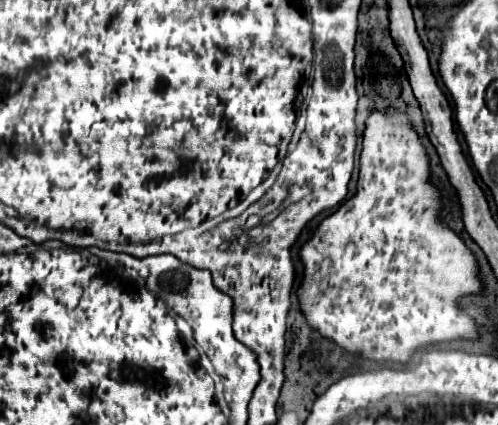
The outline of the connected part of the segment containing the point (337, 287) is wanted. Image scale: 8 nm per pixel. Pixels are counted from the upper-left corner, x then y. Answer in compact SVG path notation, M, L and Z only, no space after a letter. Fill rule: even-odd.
M372 111L372 115L366 121L366 131L364 131L364 147L362 147L362 155L360 155L360 177L358 177L356 195L350 197L348 201L344 201L332 215L328 215L300 251L306 273L304 273L304 281L298 289L298 297L300 297L302 313L306 315L310 327L318 329L324 337L332 339L340 347L360 353L362 357L376 359L376 361L384 361L384 359L408 361L412 357L412 353L416 351L416 347L430 345L430 343L446 343L452 339L478 337L474 319L470 315L460 313L460 309L456 307L456 299L480 293L480 289L482 289L480 281L478 281L478 273L476 273L476 257L470 253L470 249L462 243L462 239L452 229L448 229L446 225L440 223L440 219L438 219L440 209L442 209L440 195L438 195L436 187L432 187L428 183L428 157L424 153L424 147L418 141L418 135L412 131L406 115L384 115L384 113Z

